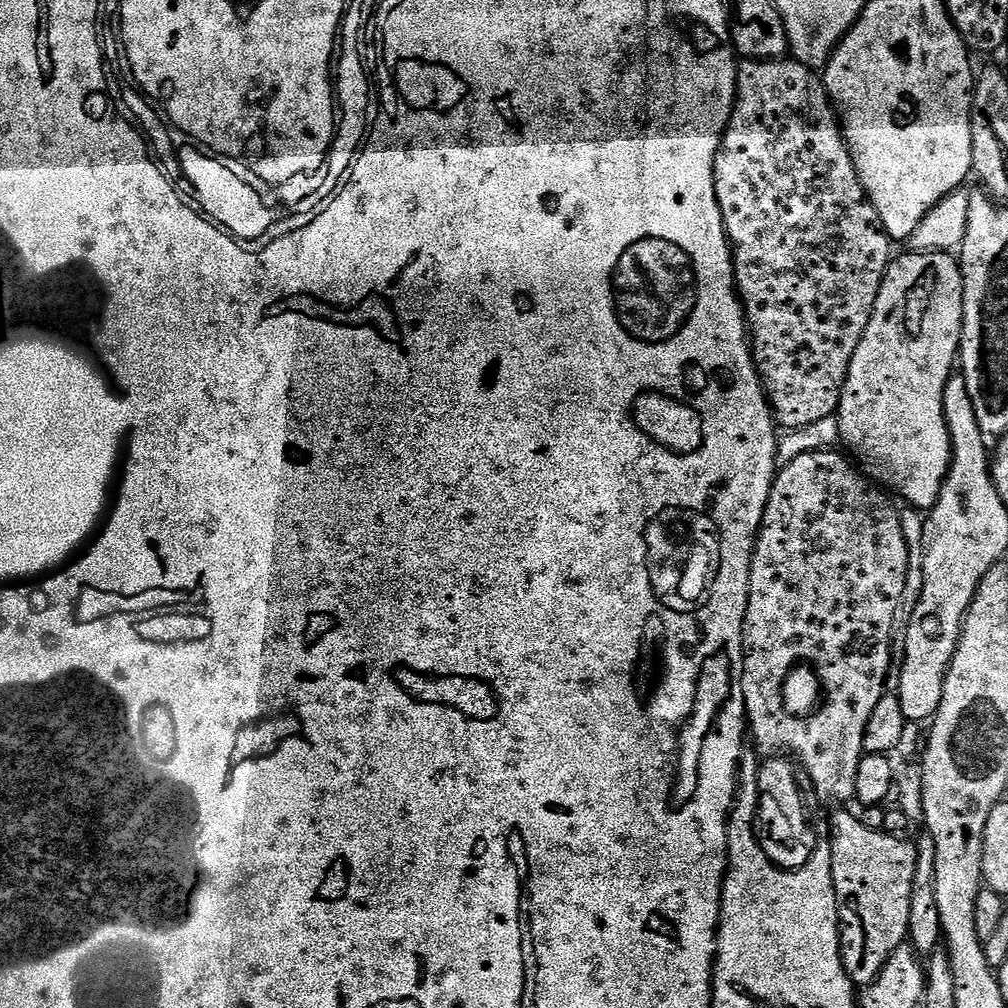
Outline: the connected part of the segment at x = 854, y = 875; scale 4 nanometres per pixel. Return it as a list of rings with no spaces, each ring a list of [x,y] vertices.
[[[836,810],[832,816],[832,881],[836,891],[836,905],[840,915],[840,957],[846,974],[853,985],[867,986],[878,978],[882,966],[894,954],[905,947],[910,926],[910,898],[914,890],[916,869],[916,845],[904,836],[891,836],[888,832],[871,832],[862,826],[855,811]]]

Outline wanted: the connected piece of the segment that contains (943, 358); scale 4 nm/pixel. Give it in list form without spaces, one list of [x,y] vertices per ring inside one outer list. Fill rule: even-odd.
[[[909,251],[907,255],[897,255],[889,263],[888,273],[884,275],[884,281],[878,290],[878,302],[874,302],[874,314],[866,326],[866,334],[862,334],[862,342],[858,342],[858,350],[854,350],[854,358],[850,362],[848,377],[840,395],[839,439],[842,441],[843,447],[858,461],[859,467],[877,485],[883,486],[889,493],[897,492],[905,500],[903,502],[905,505],[917,510],[930,510],[936,505],[942,494],[944,479],[948,477],[948,467],[952,464],[952,439],[944,417],[944,387],[948,377],[953,375],[954,365],[957,363],[960,351],[960,327],[964,324],[964,279],[960,273],[960,261],[952,252]]]

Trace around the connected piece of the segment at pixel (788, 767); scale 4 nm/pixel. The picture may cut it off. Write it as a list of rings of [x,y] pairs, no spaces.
[[[772,754],[758,768],[756,786],[760,793],[758,819],[754,825],[762,850],[771,864],[791,870],[806,866],[817,855],[816,804],[818,797],[810,774],[800,761],[788,754]]]

